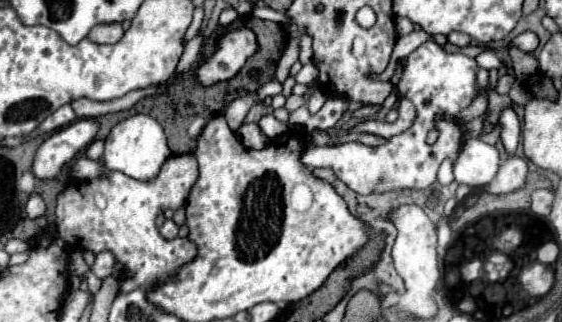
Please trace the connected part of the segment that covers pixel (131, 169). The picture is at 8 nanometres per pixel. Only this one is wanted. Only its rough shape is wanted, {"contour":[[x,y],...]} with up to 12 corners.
{"contour":[[151,115],[117,123],[105,139],[109,171],[151,181],[171,157]]}

